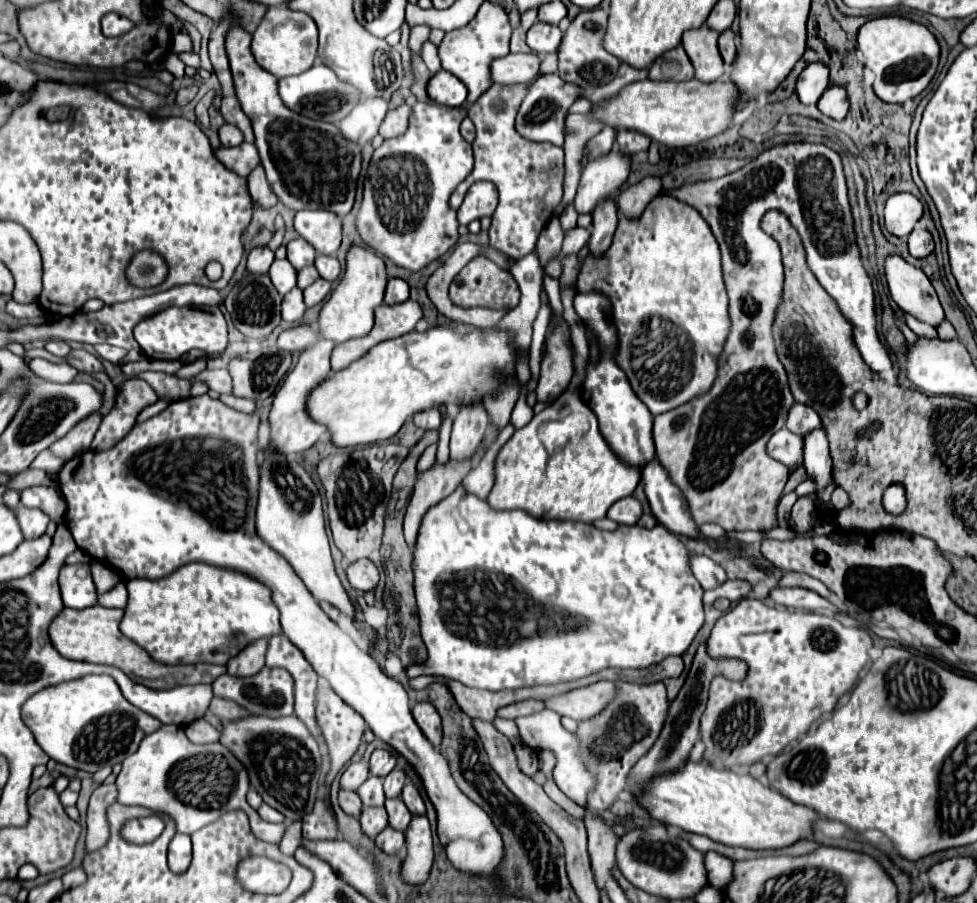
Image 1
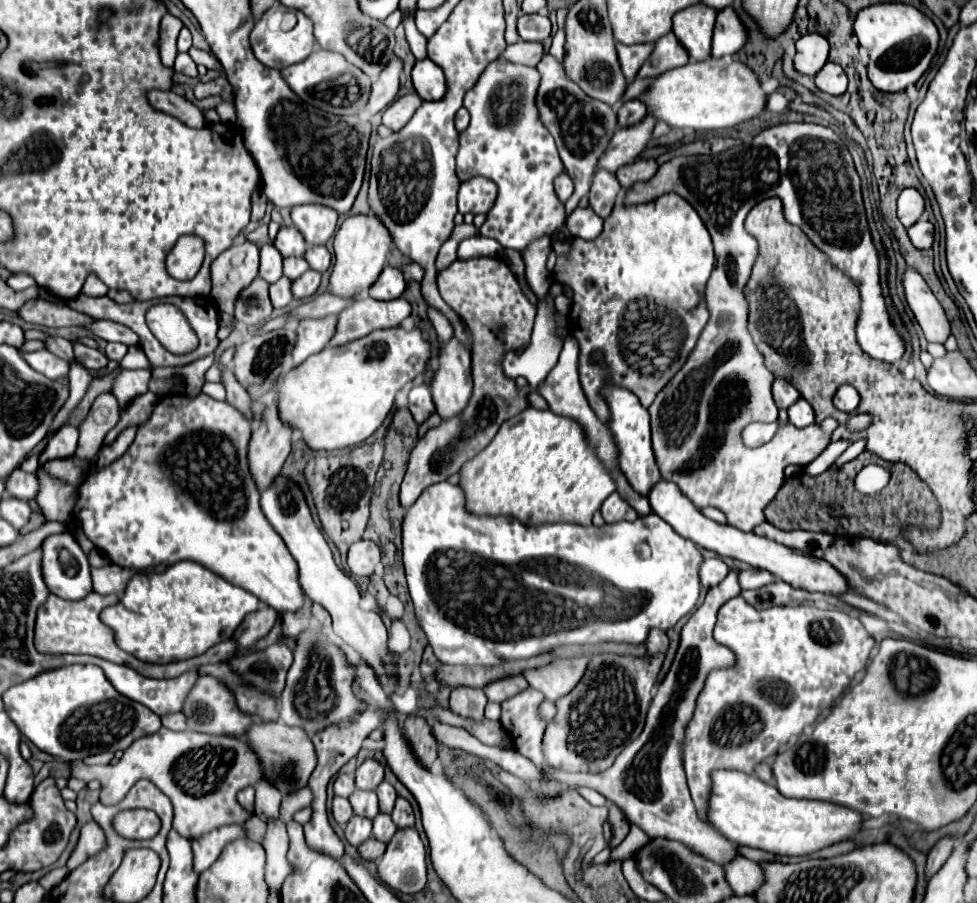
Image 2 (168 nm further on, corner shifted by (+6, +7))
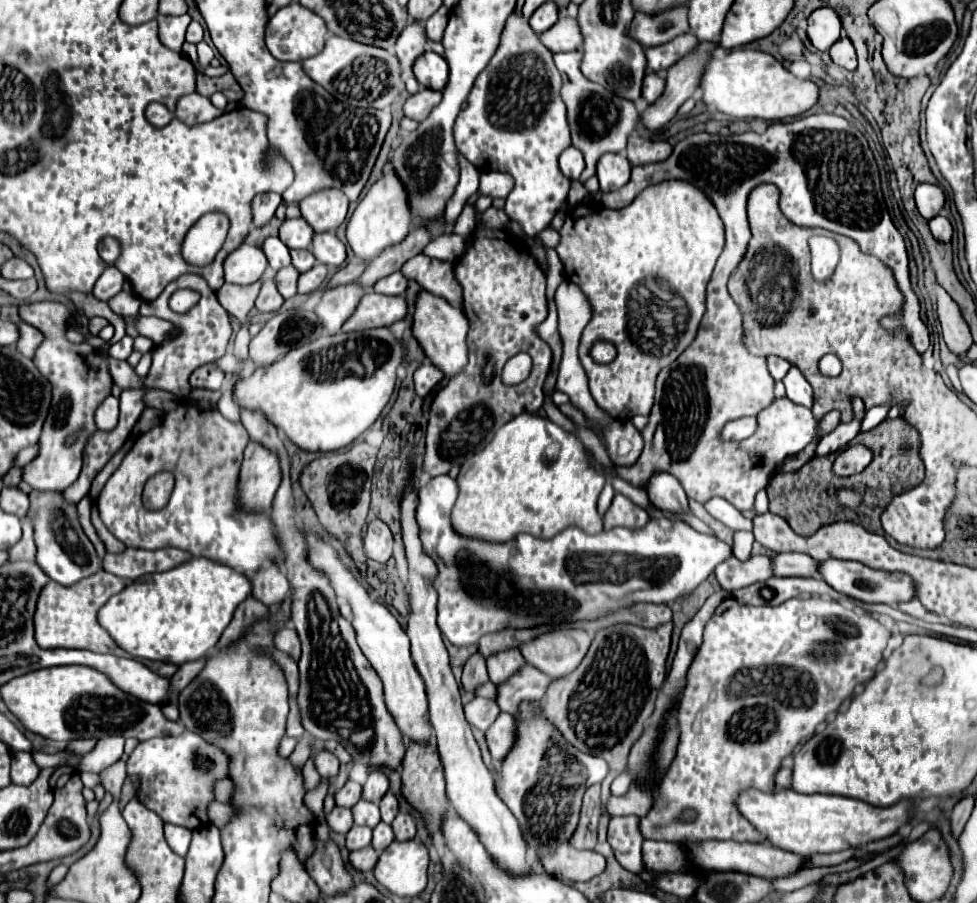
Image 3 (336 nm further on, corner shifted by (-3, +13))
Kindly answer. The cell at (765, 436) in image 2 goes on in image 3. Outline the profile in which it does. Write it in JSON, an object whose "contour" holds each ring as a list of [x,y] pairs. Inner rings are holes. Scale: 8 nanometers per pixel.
{"contour":[[[755,417],[729,421],[721,429],[721,439],[725,439],[725,441],[743,441],[743,439],[751,437],[755,433],[755,429],[757,429],[757,419]]]}

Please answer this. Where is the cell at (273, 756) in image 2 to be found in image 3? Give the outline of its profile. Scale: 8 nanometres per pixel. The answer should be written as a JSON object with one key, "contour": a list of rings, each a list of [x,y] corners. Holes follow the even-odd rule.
{"contour":[[[313,747],[313,757],[315,757],[315,765],[321,777],[329,779],[339,773],[339,759],[331,755],[329,751],[325,751],[323,747]]]}

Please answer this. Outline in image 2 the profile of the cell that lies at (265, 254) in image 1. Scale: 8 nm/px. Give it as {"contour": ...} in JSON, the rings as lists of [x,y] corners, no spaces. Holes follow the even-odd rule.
{"contour":[[[238,243],[220,253],[212,263],[212,291],[210,297],[216,301],[218,309],[233,317],[229,327],[219,328],[217,337],[224,340],[236,324],[234,317],[234,301],[238,293],[250,285],[250,281],[258,275],[260,249],[250,243]]]}

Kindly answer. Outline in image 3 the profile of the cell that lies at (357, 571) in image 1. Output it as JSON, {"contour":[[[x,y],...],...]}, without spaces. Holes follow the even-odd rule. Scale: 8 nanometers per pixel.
{"contour":[[[381,519],[369,521],[363,543],[365,543],[365,555],[369,559],[379,561],[379,563],[389,561],[391,547],[393,547],[393,535],[391,535],[387,523],[383,523]]]}

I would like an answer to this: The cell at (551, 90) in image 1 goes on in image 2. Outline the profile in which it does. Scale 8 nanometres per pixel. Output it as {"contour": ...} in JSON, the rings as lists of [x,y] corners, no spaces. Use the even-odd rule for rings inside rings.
{"contour":[[[546,55],[538,63],[538,73],[542,75],[542,81],[540,81],[540,87],[536,93],[536,109],[540,113],[542,125],[552,133],[560,159],[562,159],[568,175],[574,181],[574,193],[566,201],[566,217],[568,217],[578,207],[578,201],[582,199],[582,195],[588,195],[588,191],[590,191],[590,181],[596,171],[596,161],[606,151],[608,141],[612,139],[614,131],[618,129],[616,113],[606,103],[590,99],[576,83],[572,83],[566,77],[562,65],[552,55]]]}

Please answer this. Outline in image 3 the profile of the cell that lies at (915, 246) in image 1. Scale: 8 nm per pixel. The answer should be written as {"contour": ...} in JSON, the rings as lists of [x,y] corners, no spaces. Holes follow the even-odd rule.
{"contour":[[[943,215],[933,217],[933,219],[929,221],[929,227],[931,227],[931,233],[933,233],[933,237],[935,237],[937,241],[943,241],[943,243],[949,243],[949,241],[951,241],[951,237],[953,237],[953,227],[951,227],[951,223],[949,223],[947,217],[943,217]]]}

